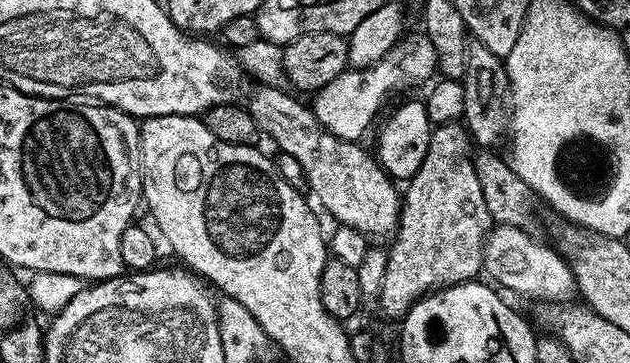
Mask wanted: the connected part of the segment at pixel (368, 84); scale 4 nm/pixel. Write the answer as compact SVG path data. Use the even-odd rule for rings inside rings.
M425 35L417 36L411 39L410 45L395 45L392 51L388 51L386 58L376 63L372 69L347 68L346 72L336 75L332 83L313 94L312 108L315 119L332 135L345 141L361 142L366 128L381 111L386 97L392 96L400 89L410 89L413 85L425 86L435 76L438 68L436 51Z

